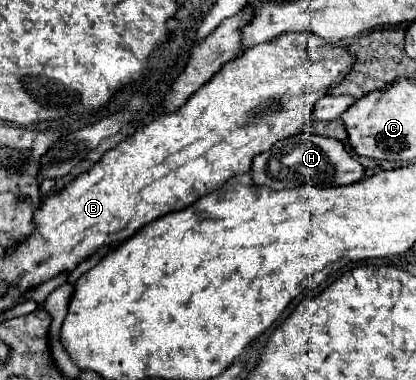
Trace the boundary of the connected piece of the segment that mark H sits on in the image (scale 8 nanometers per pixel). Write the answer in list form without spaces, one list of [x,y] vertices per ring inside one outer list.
[[[300,132],[296,136],[276,142],[272,150],[258,154],[252,162],[254,182],[260,186],[268,186],[272,190],[296,188],[302,184],[312,184],[322,188],[350,186],[352,182],[360,182],[364,174],[366,174],[366,168],[346,152],[340,140],[318,136],[318,134],[306,134],[306,132]]]

